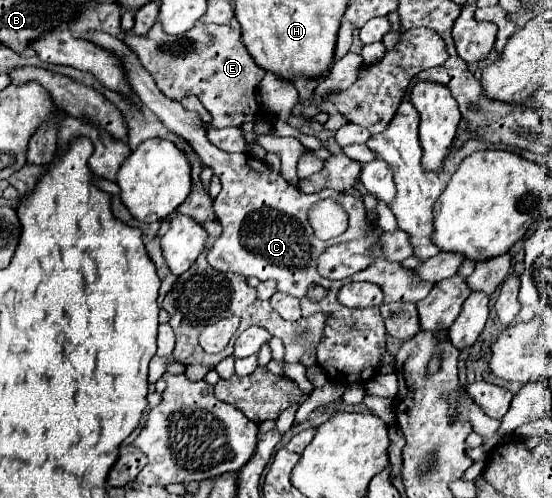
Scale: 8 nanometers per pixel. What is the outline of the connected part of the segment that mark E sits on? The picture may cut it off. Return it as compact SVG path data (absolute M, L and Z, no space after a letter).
M155 22L145 38L133 38L133 34L125 34L125 42L137 54L141 66L153 76L157 88L167 98L179 100L185 96L197 96L201 100L201 104L213 116L211 126L205 128L217 130L263 120L263 110L257 104L255 90L263 80L265 70L257 66L253 56L247 52L239 28L197 22L187 34L169 36L163 34L163 28L159 22Z

